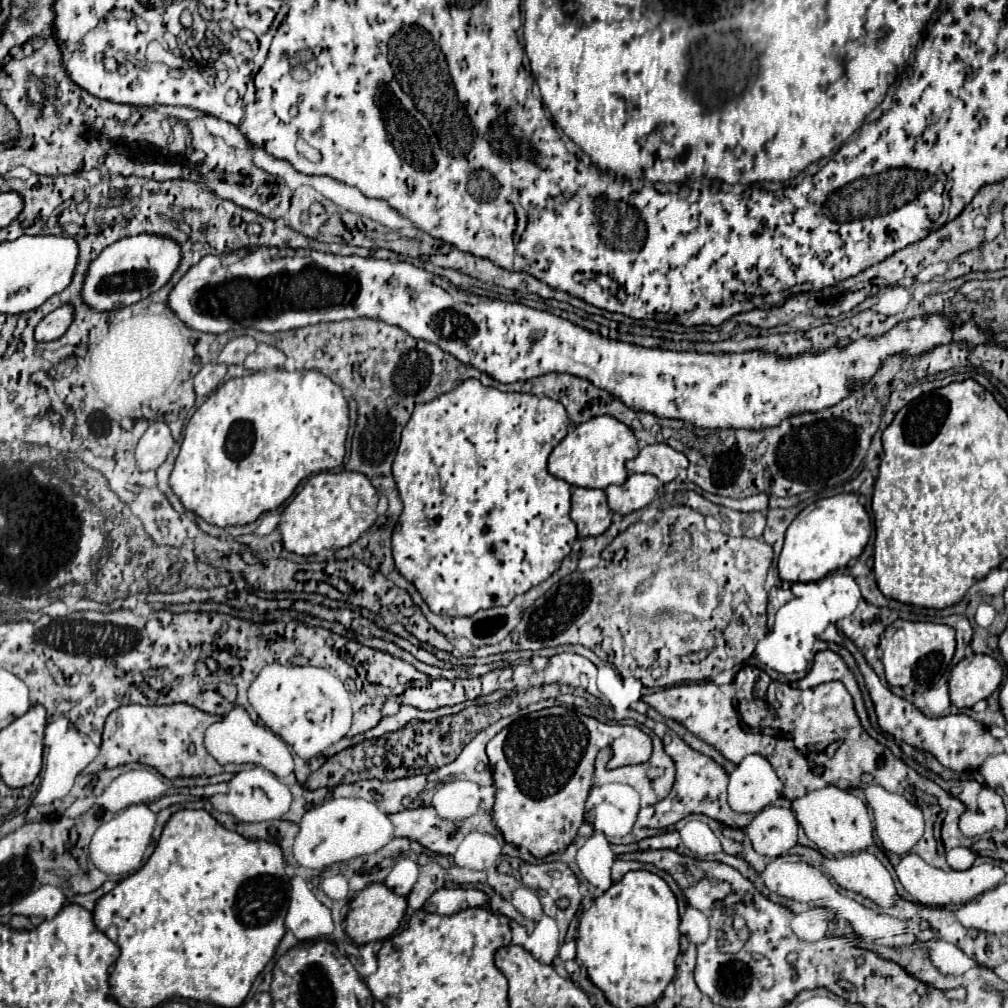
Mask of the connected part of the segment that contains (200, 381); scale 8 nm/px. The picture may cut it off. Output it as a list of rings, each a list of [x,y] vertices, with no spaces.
[[[206,364],[194,376],[194,392],[196,392],[196,396],[212,394],[218,388],[218,384],[222,382],[224,374],[226,374],[226,366],[224,364]]]

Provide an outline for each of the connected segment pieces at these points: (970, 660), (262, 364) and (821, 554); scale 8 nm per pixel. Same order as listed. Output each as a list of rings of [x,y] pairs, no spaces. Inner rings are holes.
[[[972,654],[968,658],[964,658],[962,662],[958,662],[950,674],[950,698],[952,698],[952,704],[956,708],[972,708],[976,702],[988,698],[1002,682],[1002,668],[1000,664],[990,658],[990,656],[984,656],[984,654]]]
[[[258,344],[258,348],[244,360],[244,368],[246,370],[276,370],[276,368],[282,368],[286,362],[286,356],[274,348],[274,346],[268,346],[268,344]]]
[[[838,494],[816,500],[808,504],[788,526],[784,548],[778,558],[778,574],[786,582],[816,582],[858,558],[868,544],[870,532],[870,516],[858,502],[856,494]]]

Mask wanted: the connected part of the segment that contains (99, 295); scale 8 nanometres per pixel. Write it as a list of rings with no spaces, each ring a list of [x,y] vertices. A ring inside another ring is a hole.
[[[152,234],[122,238],[104,248],[102,254],[90,262],[80,296],[86,306],[92,306],[98,312],[110,312],[116,310],[116,306],[126,308],[160,290],[178,268],[180,258],[180,248],[170,238]]]

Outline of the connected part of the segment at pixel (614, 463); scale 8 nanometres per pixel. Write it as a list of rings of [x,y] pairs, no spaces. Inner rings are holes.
[[[596,416],[588,422],[576,426],[568,436],[552,450],[548,458],[548,472],[560,480],[566,480],[570,486],[584,488],[608,488],[610,484],[624,484],[628,478],[626,460],[636,458],[640,452],[636,436],[628,426],[612,416]]]

